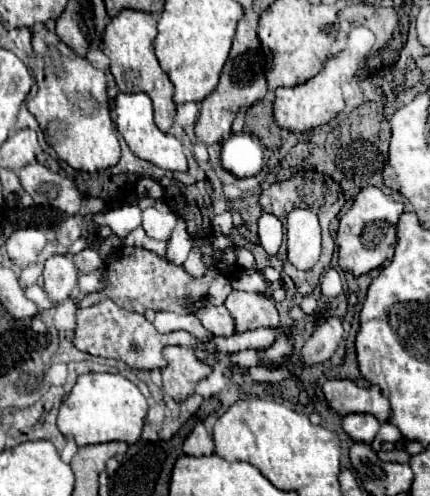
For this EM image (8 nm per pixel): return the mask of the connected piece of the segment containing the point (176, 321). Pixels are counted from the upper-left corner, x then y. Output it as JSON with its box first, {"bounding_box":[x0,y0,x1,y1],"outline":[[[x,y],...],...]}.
{"bounding_box":[153,312,209,340],"outline":[[[155,312],[155,320],[153,320],[155,328],[159,332],[173,332],[173,330],[187,330],[193,336],[207,340],[209,332],[203,328],[203,324],[197,320],[197,316],[191,314],[173,314],[173,312]]]}

